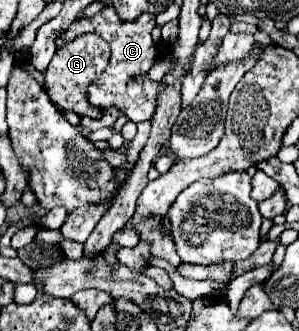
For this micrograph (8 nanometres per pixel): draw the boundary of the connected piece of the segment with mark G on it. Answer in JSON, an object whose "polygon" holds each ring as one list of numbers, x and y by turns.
{"polygon":[[84,33,76,41,60,47,60,51,56,51,56,55,52,57,48,71,44,73,50,101,56,103,58,107,74,111,78,115,88,115,88,117,100,119,102,111,96,111,96,107,92,107,84,99,84,87,88,87,88,83,92,79,96,79,96,75,100,75,100,71,104,71,104,67,108,65,108,59,110,59,108,43,100,35,94,35,94,33]]}

